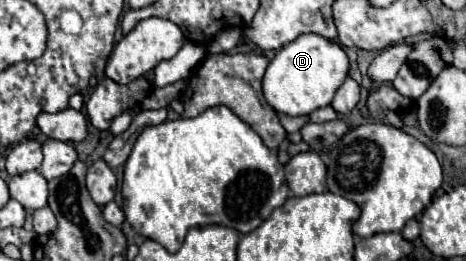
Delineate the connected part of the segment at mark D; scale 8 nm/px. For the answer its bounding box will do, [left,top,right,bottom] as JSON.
[262,33,348,117]

